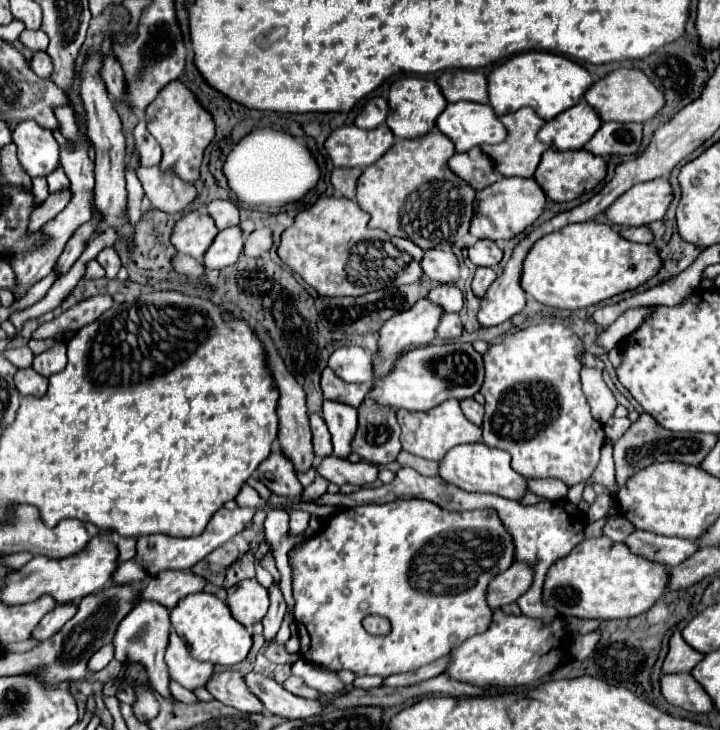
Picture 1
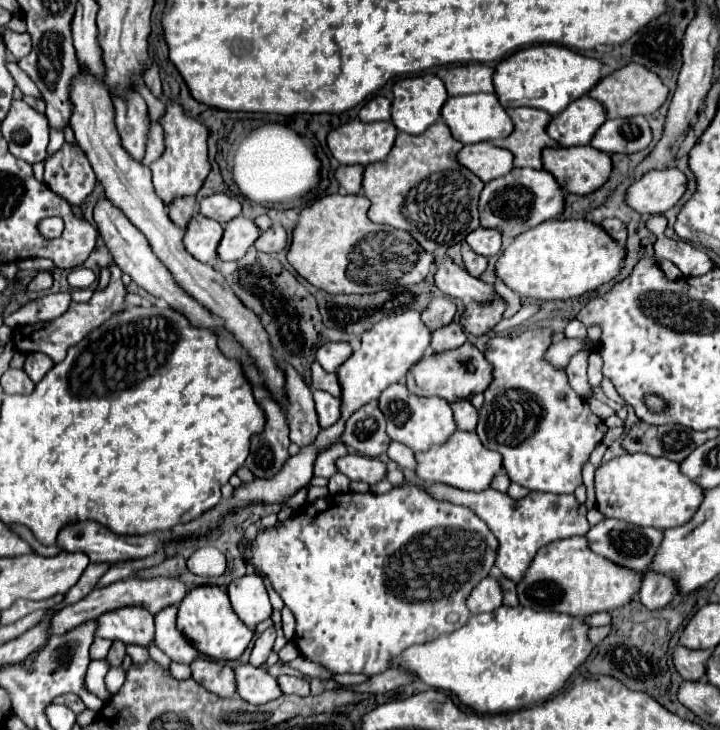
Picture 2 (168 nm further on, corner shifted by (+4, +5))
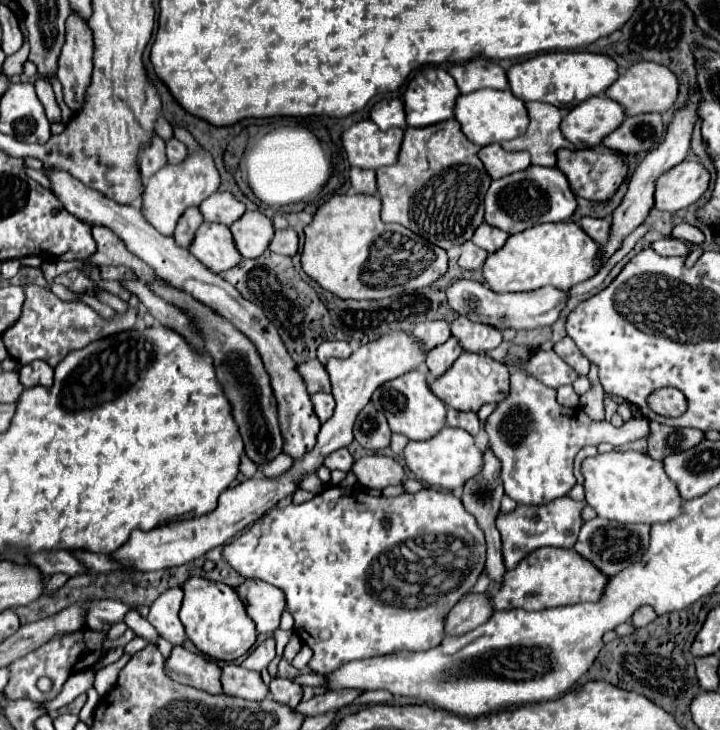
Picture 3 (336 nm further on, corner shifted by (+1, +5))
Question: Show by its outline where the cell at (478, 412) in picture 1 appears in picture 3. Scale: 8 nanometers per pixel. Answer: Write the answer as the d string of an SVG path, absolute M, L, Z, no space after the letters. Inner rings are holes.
M448 408L448 426L456 426L456 428L464 428L468 430L472 436L476 436L480 432L480 420L476 412L458 412L454 408Z

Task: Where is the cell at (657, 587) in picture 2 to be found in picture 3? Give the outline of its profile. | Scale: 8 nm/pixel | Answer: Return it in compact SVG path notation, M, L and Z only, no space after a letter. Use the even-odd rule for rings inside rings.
M640 606L640 608L634 612L634 616L632 616L632 624L634 624L634 626L646 626L646 624L654 622L656 616L658 616L658 614L654 612L652 606Z

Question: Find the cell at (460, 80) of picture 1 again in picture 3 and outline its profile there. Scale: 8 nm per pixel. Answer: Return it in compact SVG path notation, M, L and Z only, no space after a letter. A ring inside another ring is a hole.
M474 58L462 64L454 64L450 70L452 78L456 80L456 86L460 94L468 94L480 88L494 88L494 90L506 90L506 70L496 64L494 60L482 60Z

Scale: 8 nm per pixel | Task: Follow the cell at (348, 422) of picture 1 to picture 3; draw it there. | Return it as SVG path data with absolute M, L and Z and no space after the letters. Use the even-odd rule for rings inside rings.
M318 392L318 394L312 396L312 402L314 402L314 412L320 418L320 422L326 422L332 416L332 412L334 412L334 404L336 404L334 396Z

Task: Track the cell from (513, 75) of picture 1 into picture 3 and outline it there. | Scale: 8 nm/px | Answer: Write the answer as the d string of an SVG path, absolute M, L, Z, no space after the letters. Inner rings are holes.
M546 52L532 56L508 70L508 84L516 98L524 102L548 102L556 108L574 108L590 96L602 94L618 78L616 62L592 52Z

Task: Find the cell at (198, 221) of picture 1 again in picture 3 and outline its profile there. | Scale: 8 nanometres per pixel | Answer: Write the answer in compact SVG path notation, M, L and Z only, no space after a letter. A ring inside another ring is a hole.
M204 222L198 228L192 244L188 246L188 252L216 274L232 268L234 264L238 264L238 260L242 260L242 256L234 248L230 228L218 222Z

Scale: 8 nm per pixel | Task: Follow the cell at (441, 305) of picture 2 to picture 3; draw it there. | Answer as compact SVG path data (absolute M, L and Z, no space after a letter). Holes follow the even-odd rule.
M424 320L424 322L416 324L414 336L424 344L426 350L430 350L430 348L446 342L452 334L450 334L450 324L446 320Z

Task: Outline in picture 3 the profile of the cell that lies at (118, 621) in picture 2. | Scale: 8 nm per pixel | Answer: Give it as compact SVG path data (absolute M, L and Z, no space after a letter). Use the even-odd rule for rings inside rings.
M94 600L94 604L90 604L90 612L86 612L86 626L94 632L108 634L110 626L124 622L130 610L132 608L120 600Z

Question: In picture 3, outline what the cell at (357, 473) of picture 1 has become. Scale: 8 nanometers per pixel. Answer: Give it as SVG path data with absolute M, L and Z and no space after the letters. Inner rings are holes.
M378 454L358 458L352 466L352 472L362 486L378 488L378 490L390 484L402 484L402 480L406 478L402 466L396 460Z

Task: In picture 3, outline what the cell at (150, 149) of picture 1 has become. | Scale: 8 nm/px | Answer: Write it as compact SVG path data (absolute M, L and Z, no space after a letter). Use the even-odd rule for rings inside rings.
M176 138L166 140L166 160L168 164L180 164L186 158L186 146Z

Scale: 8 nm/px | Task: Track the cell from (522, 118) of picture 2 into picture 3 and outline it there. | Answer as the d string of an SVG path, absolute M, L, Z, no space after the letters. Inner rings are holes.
M528 102L526 110L530 116L526 132L500 146L504 150L528 150L534 166L554 166L558 148L574 148L558 128L568 110L544 102Z

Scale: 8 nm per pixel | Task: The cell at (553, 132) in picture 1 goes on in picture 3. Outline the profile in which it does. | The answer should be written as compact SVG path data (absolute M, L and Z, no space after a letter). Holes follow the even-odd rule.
M592 96L564 116L560 130L576 148L590 148L598 146L622 120L624 110L620 104L604 96Z

